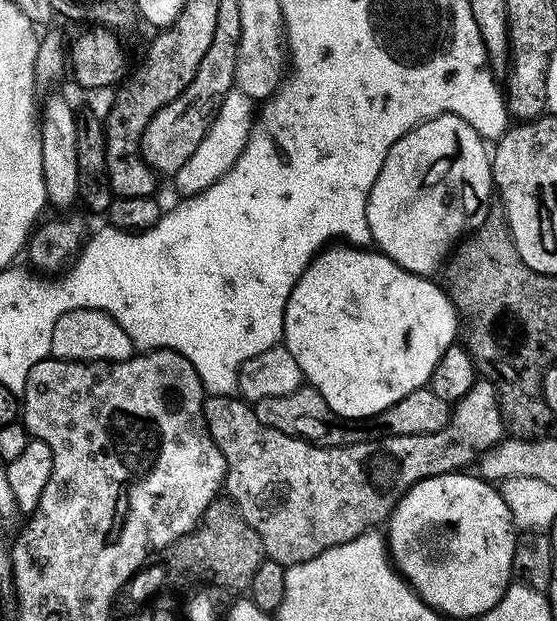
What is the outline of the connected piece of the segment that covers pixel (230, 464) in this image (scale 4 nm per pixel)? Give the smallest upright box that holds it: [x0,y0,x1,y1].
[204,379,506,567]

